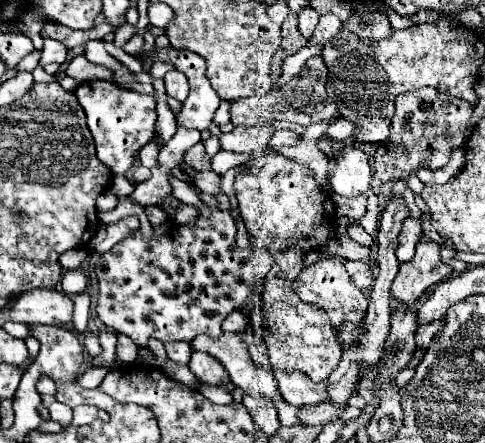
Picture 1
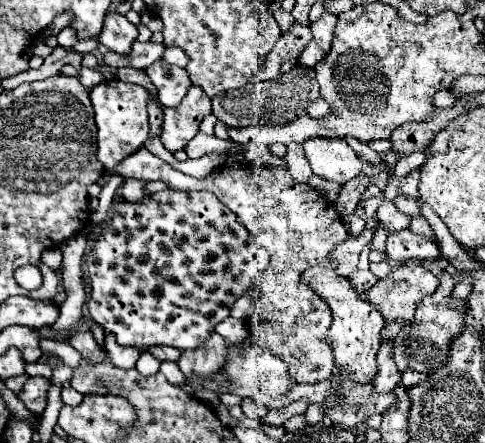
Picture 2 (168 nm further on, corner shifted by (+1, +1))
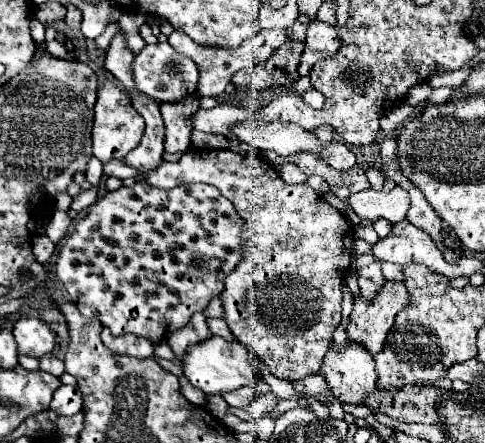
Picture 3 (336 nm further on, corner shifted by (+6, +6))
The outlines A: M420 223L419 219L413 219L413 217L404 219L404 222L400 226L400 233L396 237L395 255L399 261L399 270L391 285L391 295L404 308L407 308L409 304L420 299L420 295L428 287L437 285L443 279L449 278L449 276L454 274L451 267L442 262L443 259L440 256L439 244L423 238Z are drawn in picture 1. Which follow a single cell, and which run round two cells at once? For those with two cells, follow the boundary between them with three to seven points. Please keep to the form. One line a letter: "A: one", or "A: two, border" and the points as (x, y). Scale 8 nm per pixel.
A: two, border (422, 237), (415, 247), (413, 256), (409, 260), (399, 263)

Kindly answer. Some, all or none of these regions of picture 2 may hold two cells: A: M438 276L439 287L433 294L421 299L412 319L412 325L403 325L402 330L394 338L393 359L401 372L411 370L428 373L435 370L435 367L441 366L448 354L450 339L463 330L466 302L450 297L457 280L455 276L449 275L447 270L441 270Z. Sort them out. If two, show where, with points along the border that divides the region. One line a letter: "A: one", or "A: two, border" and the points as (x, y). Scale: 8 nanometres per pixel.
A: one

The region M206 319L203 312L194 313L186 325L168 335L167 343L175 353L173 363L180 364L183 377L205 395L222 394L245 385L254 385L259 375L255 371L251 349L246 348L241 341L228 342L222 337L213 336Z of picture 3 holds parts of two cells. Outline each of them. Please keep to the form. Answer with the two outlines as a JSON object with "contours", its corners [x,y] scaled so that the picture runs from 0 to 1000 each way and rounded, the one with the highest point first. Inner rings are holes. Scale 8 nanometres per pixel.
{"contours":[[[[419,704],[400,707],[400,713],[392,718],[384,734],[346,756],[344,774],[355,786],[357,797],[361,797],[359,822],[371,822],[377,795],[386,781],[402,779],[404,772],[423,770],[423,765],[439,761],[425,720],[427,716],[423,716]]],[[[439,758],[423,770],[386,781],[371,817],[379,847],[400,876],[414,878],[423,892],[458,889],[485,883],[505,869],[524,869],[534,851],[526,837],[524,806],[518,788],[507,786],[497,770],[470,772],[458,761]]]]}

